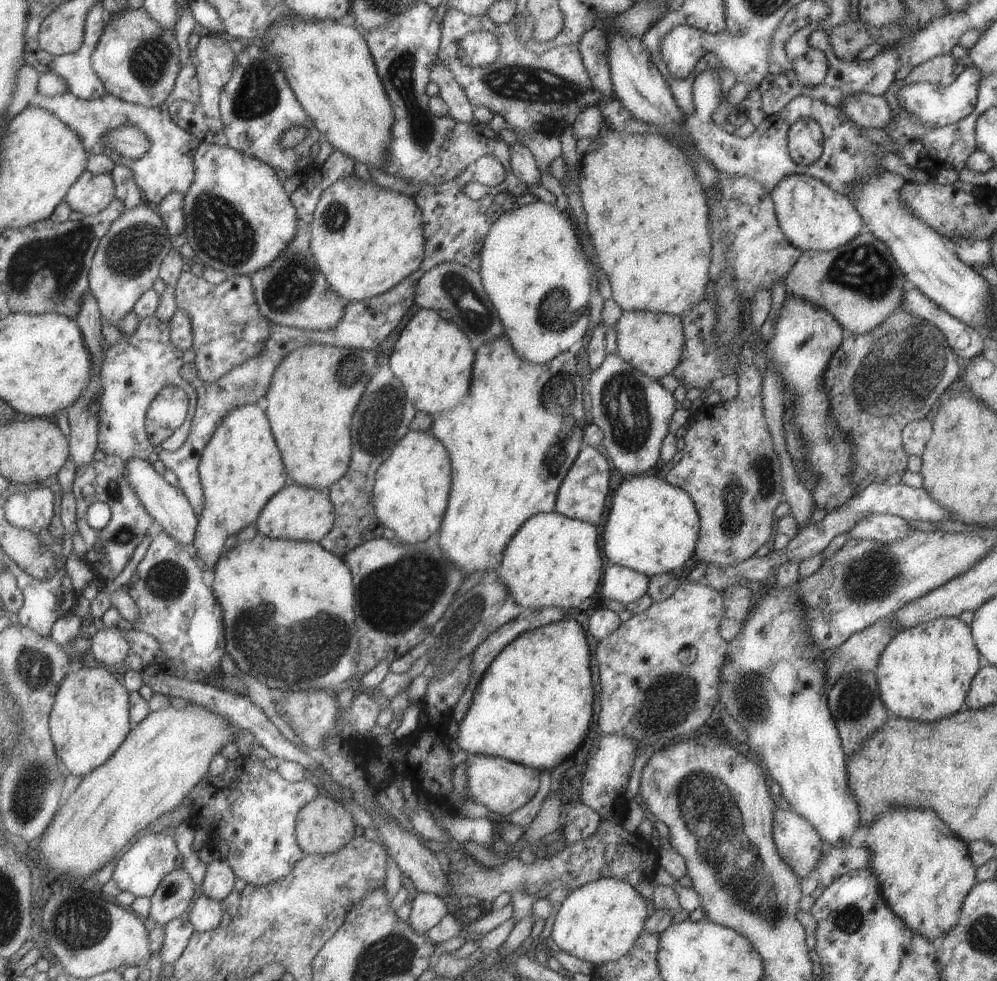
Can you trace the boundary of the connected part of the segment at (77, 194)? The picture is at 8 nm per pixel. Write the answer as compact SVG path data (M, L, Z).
M86 169L65 196L71 210L84 216L101 213L115 198L114 181L111 174L92 174Z

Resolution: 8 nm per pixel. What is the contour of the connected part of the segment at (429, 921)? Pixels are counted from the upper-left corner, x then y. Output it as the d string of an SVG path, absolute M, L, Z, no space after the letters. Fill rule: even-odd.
M432 892L418 893L411 902L411 906L411 913L407 922L421 935L426 935L450 912L442 896Z

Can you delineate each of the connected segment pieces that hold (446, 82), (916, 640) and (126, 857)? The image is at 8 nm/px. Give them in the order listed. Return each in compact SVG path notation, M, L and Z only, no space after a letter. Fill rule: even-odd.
M438 57L435 58L435 63L432 63L430 80L439 86L440 98L443 98L449 106L448 119L459 123L474 124L476 122L474 107L470 104L465 90L453 77L452 71L445 67Z
M940 617L900 630L880 655L874 671L887 710L905 719L934 722L966 707L972 679L979 670L980 651L971 626L959 617Z
M170 827L158 834L147 833L120 856L112 879L122 891L132 892L136 897L151 898L164 876L180 869L182 863L182 855L174 841L174 827Z

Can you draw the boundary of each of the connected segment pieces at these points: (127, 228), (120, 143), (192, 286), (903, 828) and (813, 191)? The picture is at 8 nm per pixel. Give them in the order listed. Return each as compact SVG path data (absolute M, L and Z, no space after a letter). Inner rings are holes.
M148 202L127 209L114 220L100 240L89 270L89 287L99 302L101 318L106 325L118 327L121 318L133 311L142 294L153 288L159 278L160 265L172 249L168 227Z
M136 125L104 131L101 139L106 147L129 158L143 157L151 147L151 140Z
M183 272L175 286L177 308L186 311L192 323L193 363L205 383L213 383L245 360L265 349L272 324L257 306L250 275L226 277L220 284L210 284L203 276Z
M912 808L888 810L869 826L864 847L870 851L870 869L880 881L884 898L908 928L937 943L937 940L945 937L956 926L965 896L968 896L970 889L978 882L977 866L970 858L967 844L934 812Z
M793 174L770 191L782 232L802 251L831 251L865 231L865 222L848 196L820 179Z

